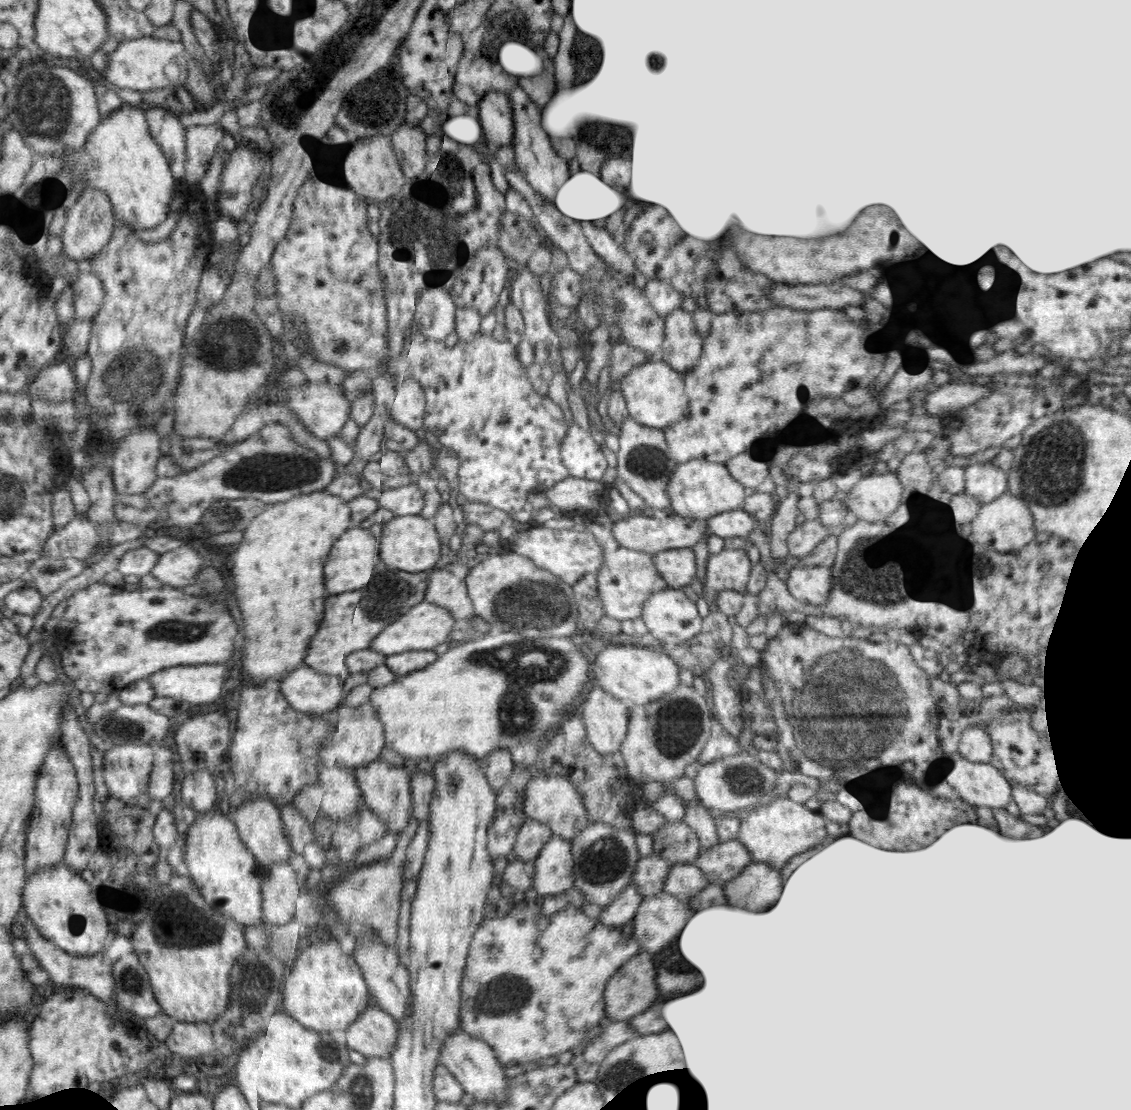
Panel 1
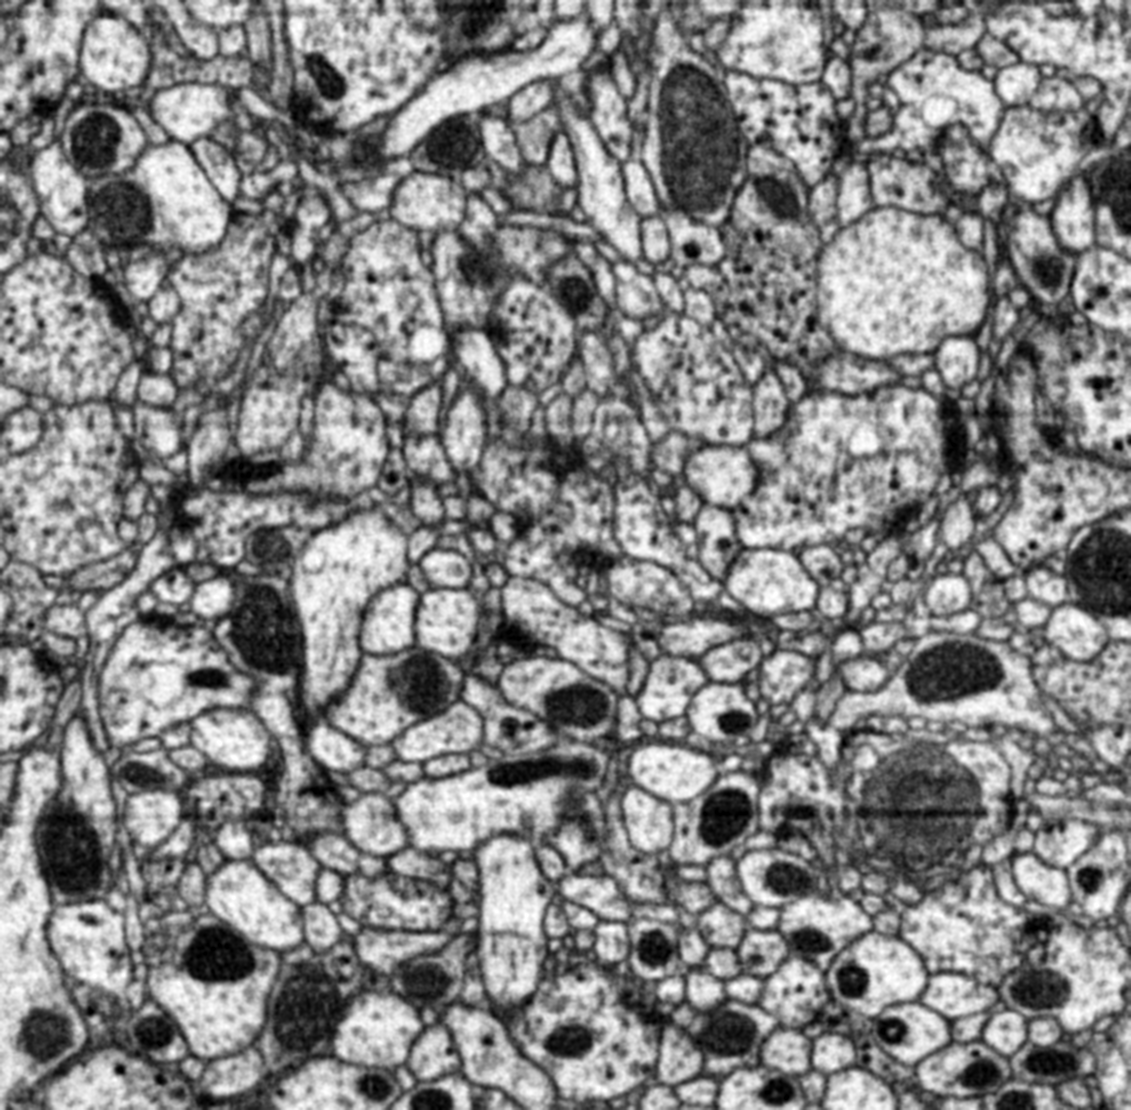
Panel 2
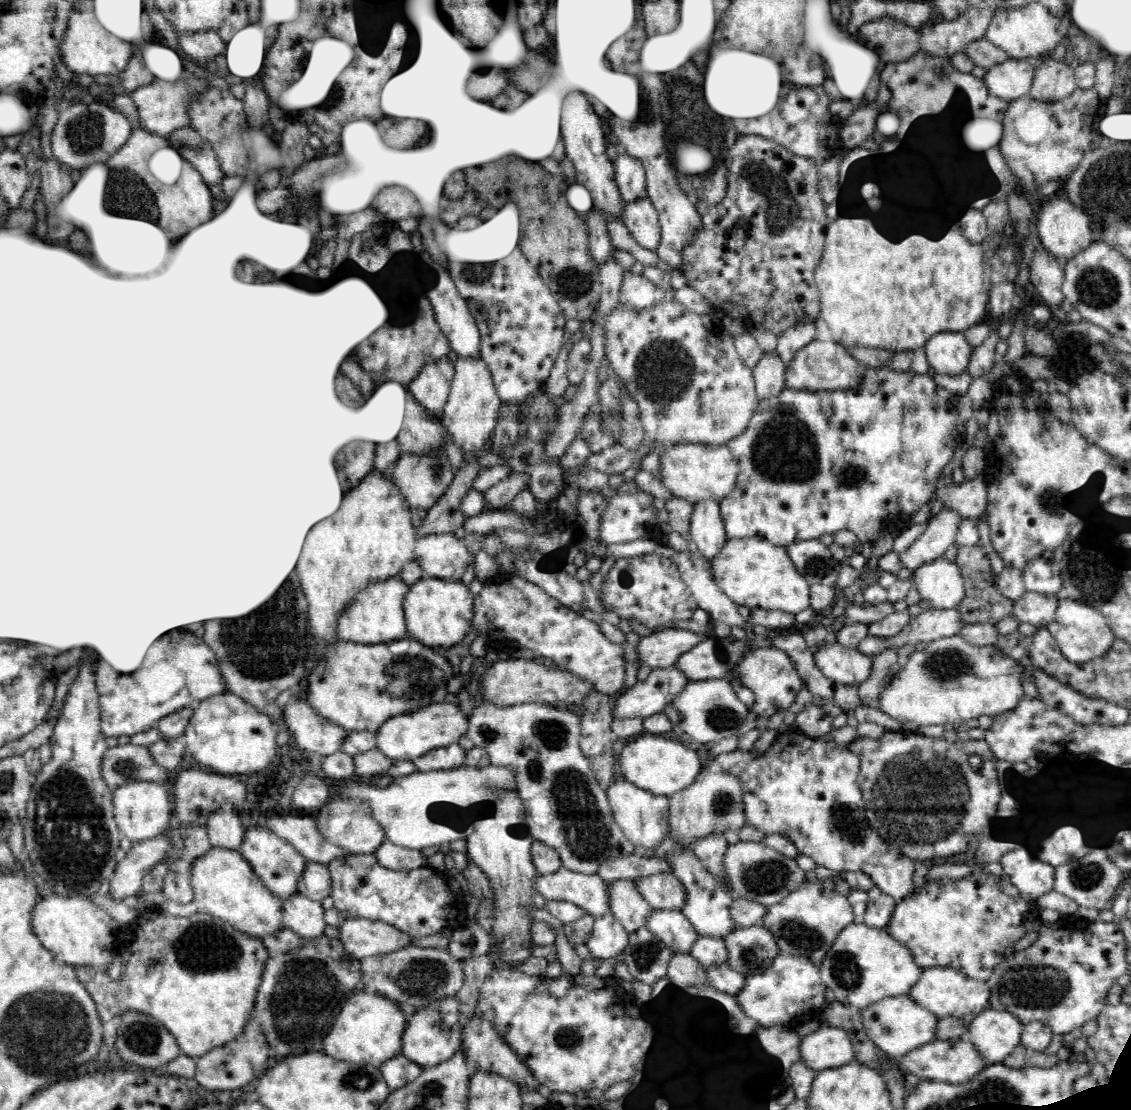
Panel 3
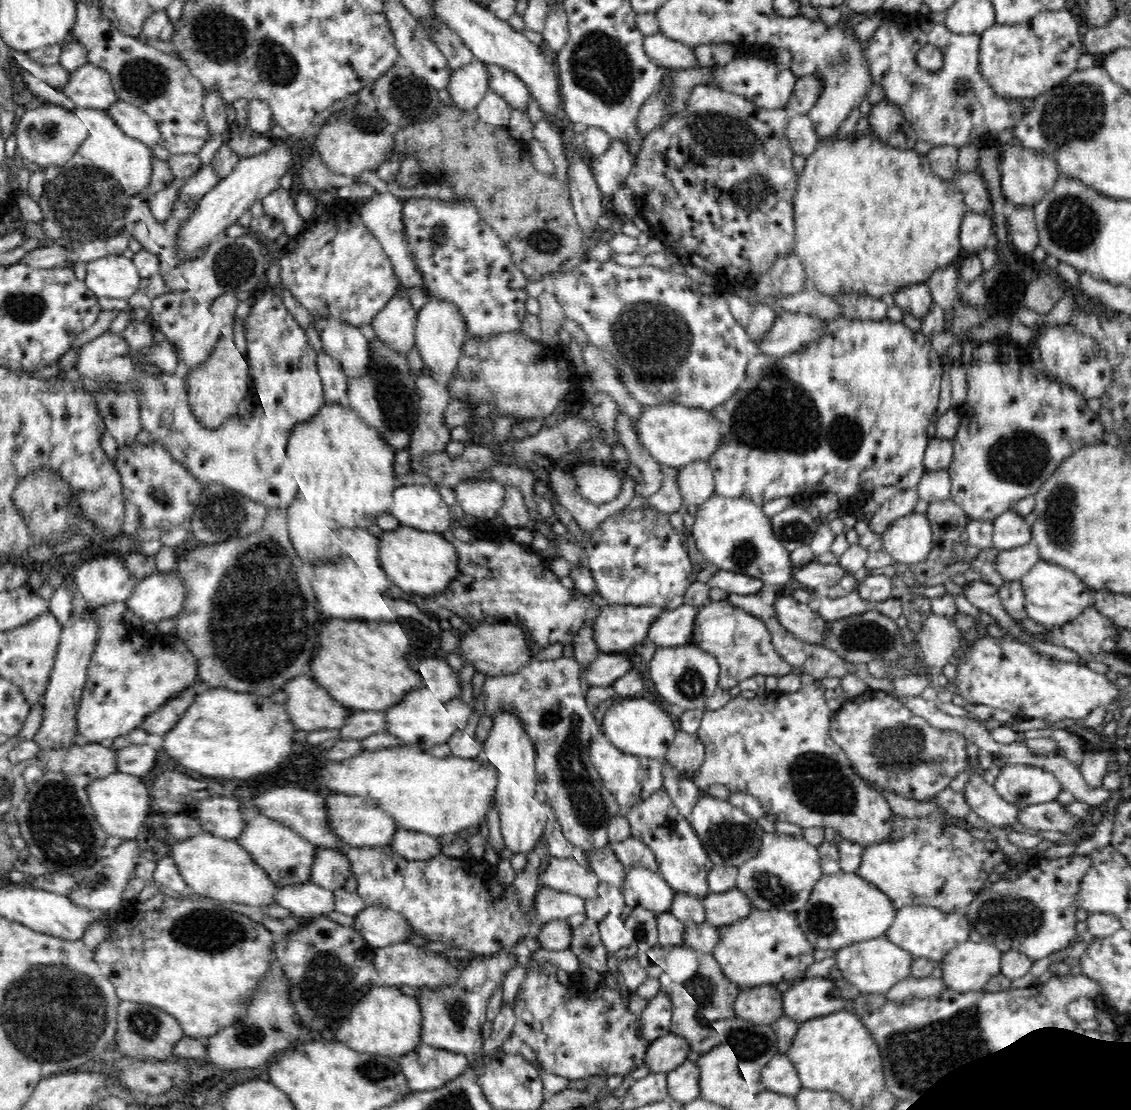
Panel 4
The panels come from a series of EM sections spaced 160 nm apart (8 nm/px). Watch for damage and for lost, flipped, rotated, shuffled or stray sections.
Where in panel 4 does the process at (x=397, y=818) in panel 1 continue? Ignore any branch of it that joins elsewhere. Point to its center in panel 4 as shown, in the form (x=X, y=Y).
(x=414, y=845)

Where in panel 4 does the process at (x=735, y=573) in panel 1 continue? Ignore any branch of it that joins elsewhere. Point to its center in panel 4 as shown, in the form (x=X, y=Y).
(x=742, y=644)

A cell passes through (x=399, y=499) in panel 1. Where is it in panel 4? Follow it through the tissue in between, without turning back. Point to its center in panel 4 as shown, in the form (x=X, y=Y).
(x=423, y=508)

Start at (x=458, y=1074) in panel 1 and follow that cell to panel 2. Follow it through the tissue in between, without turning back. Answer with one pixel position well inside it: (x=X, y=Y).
(x=490, y=1059)

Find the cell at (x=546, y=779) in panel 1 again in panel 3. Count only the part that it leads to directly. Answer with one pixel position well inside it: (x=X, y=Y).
(x=591, y=892)

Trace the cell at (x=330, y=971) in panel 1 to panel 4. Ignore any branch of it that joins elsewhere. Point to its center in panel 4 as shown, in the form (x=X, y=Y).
(x=388, y=1022)

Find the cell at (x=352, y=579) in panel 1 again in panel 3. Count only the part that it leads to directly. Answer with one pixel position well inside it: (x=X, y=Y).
(x=377, y=616)

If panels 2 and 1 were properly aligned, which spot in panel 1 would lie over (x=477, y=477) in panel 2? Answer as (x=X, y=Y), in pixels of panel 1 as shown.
(x=428, y=412)

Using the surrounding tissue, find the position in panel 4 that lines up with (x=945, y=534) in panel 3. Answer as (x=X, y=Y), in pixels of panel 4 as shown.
(x=923, y=499)

